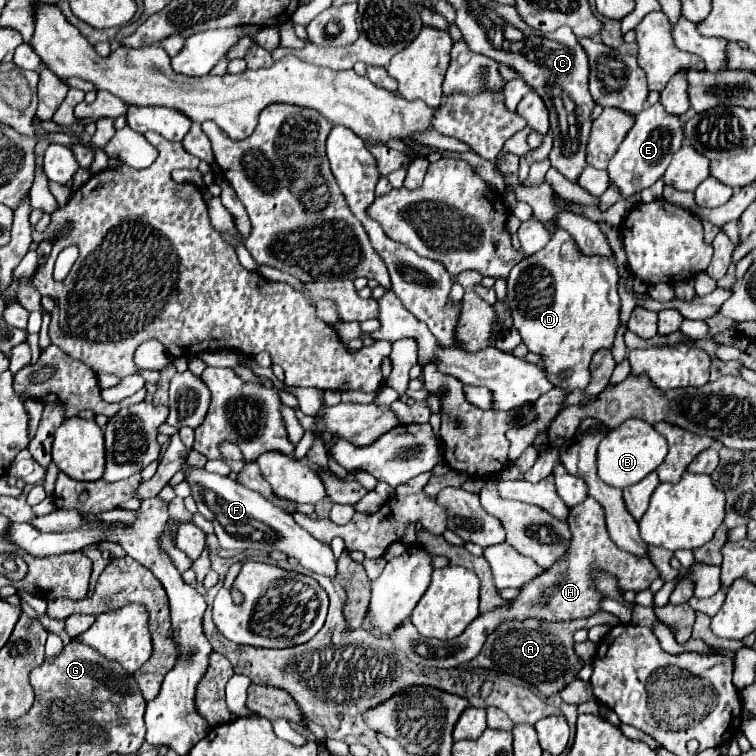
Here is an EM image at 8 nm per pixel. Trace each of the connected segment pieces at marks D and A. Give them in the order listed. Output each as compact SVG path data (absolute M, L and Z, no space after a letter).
M557 229L539 253L511 269L505 303L527 349L541 355L543 369L553 387L573 393L575 389L587 389L591 381L589 365L595 351L613 347L621 301L617 295L617 267L607 257L579 255L575 261L565 261L561 257L563 241L571 241L571 235Z
M599 611L587 619L575 619L575 621L567 621L567 623L545 623L545 621L537 621L537 619L525 619L521 623L519 621L505 623L495 633L489 635L481 653L473 661L465 663L465 669L475 669L475 667L493 669L493 671L513 675L513 677L519 677L519 679L531 683L545 697L555 695L567 683L571 683L575 679L577 671L583 667L583 661L573 651L573 633L577 629L591 629L593 625L599 625L599 623L617 625L619 619L611 613Z

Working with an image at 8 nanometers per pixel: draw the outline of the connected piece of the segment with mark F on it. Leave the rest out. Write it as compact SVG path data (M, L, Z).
M183 465L183 471L185 471L187 483L191 485L197 509L201 511L201 515L205 515L213 523L215 535L223 549L241 549L241 551L245 551L245 549L265 549L265 551L279 549L279 551L287 553L289 557L295 557L303 567L311 569L315 573L321 573L325 577L337 575L337 563L333 559L331 547L323 545L311 533L301 529L293 521L293 517L289 513L285 513L281 507L275 507L263 495L243 487L241 483L233 481L231 477L209 473L205 469L189 471L187 465Z

